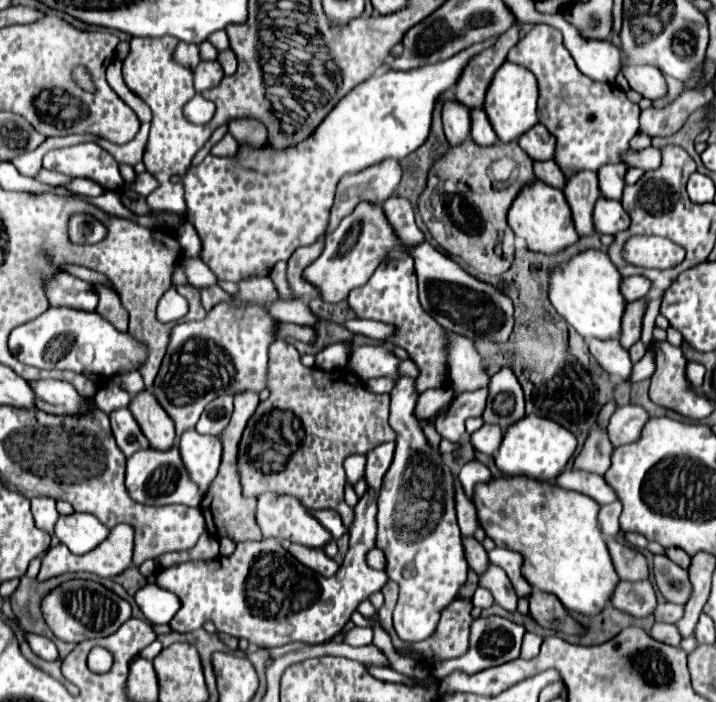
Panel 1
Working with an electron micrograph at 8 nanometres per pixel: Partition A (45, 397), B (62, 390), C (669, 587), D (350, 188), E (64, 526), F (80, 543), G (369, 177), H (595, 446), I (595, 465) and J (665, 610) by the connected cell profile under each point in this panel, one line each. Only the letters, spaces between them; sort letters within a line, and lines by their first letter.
A B
C
D G
E F
H I
J

